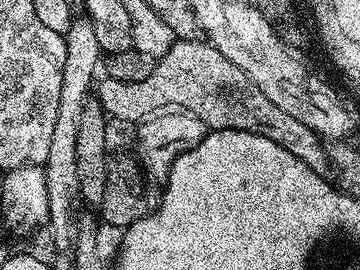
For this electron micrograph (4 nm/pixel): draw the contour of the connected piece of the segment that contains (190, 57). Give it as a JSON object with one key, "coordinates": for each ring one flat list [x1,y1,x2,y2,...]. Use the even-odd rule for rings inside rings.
{"coordinates":[[174,39,171,50,154,63,151,74,147,74,143,82,119,82,108,78,102,81,96,85,95,99,100,102,106,117,140,122,158,110,170,108,190,112,209,130,234,128,271,138,271,142,279,142,279,146,291,150,299,162,311,166,315,174,326,175,327,146,322,137,303,126,299,118,291,118,291,114,279,110,271,98,263,98,263,90,259,90,259,86,255,86,255,82,251,82,235,62,227,62,227,58,223,58,223,54,204,39]]}

